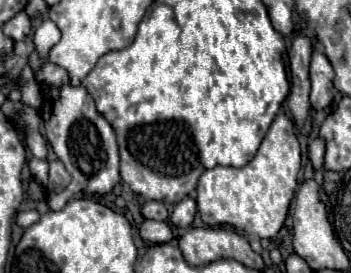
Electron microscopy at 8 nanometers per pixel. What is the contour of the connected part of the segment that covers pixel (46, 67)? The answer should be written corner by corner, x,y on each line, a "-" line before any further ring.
44,62
40,66
40,70
36,72
36,80
42,84
48,84
48,86
62,86
66,84
66,72
64,68
56,66
56,64
50,64
50,62

